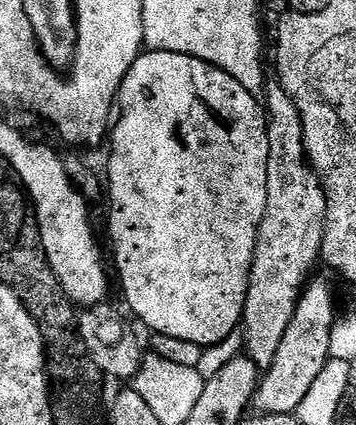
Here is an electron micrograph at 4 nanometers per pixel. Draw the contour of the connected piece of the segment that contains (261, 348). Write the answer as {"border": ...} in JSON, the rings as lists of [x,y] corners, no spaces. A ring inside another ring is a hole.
{"border":[[[280,85],[270,86],[268,95],[262,98],[268,120],[266,212],[258,228],[242,319],[243,349],[246,357],[261,371],[269,370],[274,364],[278,344],[282,344],[282,336],[286,336],[286,328],[290,328],[300,295],[309,281],[308,273],[321,261],[324,221],[328,219],[324,189],[304,151],[298,108]]]}

